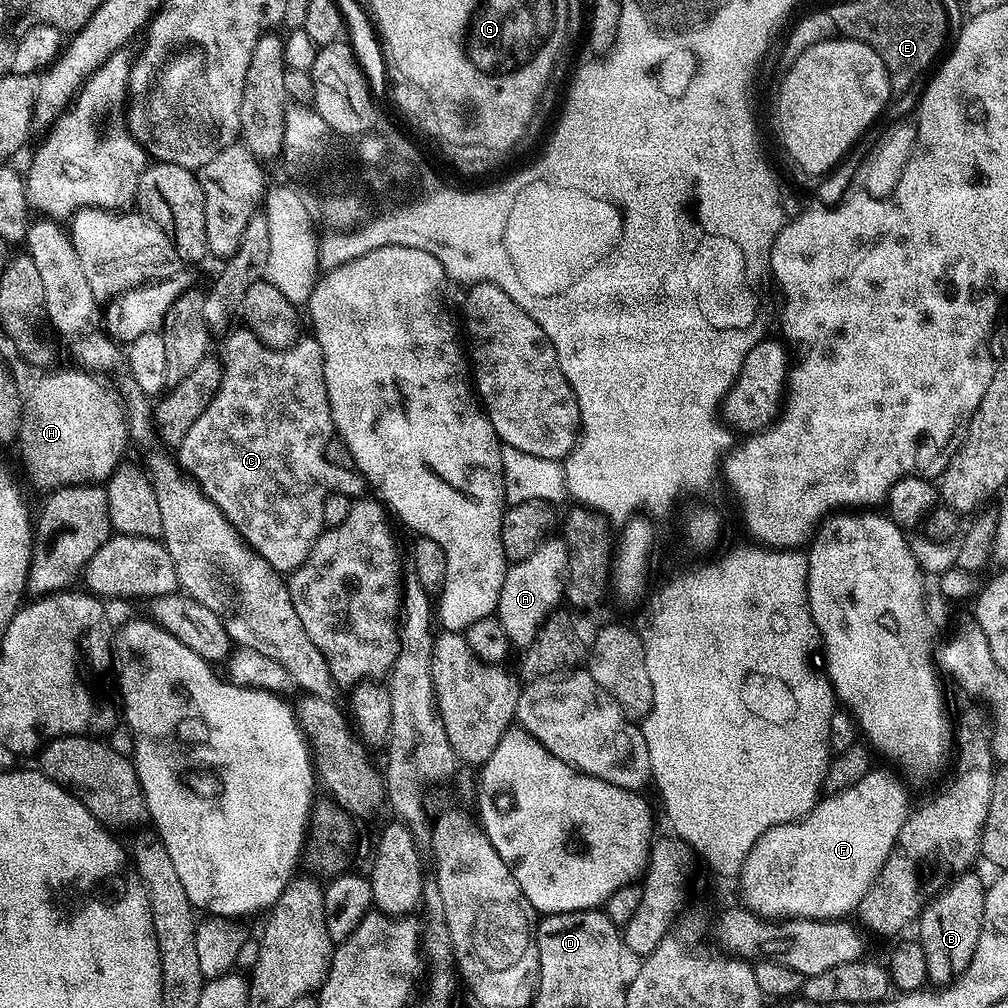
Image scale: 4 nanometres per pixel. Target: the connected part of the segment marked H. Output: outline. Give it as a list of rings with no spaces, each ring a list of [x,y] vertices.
[[[88,370],[76,372],[52,372],[44,376],[23,397],[22,415],[18,429],[18,445],[24,455],[24,468],[36,488],[55,490],[71,484],[103,485],[112,471],[125,459],[124,451],[130,445],[128,418],[124,405],[103,384],[99,375]]]

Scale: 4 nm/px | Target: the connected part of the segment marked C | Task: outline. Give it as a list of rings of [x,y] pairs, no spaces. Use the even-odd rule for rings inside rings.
[[[236,326],[223,337],[223,340],[222,363],[224,365],[224,373],[222,374],[222,386],[218,386],[210,406],[206,406],[206,410],[202,410],[198,422],[194,422],[194,426],[190,426],[190,430],[186,430],[186,438],[182,438],[182,442],[178,445],[178,452],[180,452],[178,463],[181,469],[200,485],[201,490],[224,511],[224,517],[235,526],[236,531],[240,533],[240,537],[258,555],[266,558],[266,562],[270,562],[270,566],[274,566],[276,572],[292,574],[302,567],[305,560],[308,559],[312,544],[320,537],[321,532],[326,527],[324,502],[328,497],[328,493],[343,492],[345,494],[353,494],[352,492],[359,490],[362,480],[359,475],[346,474],[345,469],[326,462],[326,454],[324,453],[326,442],[334,435],[334,429],[332,426],[330,398],[326,394],[324,359],[316,339],[301,338],[289,348],[271,348],[263,344],[249,328]]]

